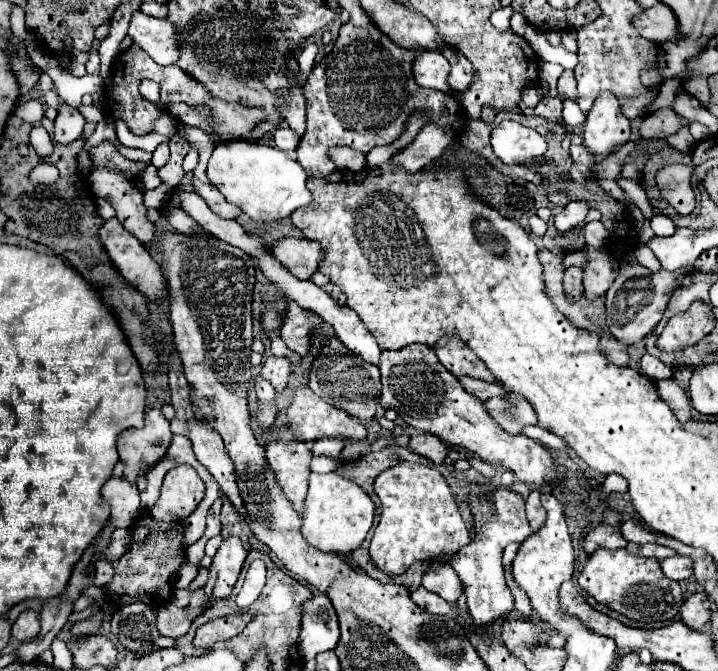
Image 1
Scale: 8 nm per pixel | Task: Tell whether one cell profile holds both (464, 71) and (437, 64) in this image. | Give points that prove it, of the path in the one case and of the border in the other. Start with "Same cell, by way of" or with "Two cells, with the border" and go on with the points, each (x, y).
Two cells, with the border (441, 51), (441, 53), (450, 61), (451, 64), (450, 75), (448, 76), (448, 84), (450, 85), (452, 93)

